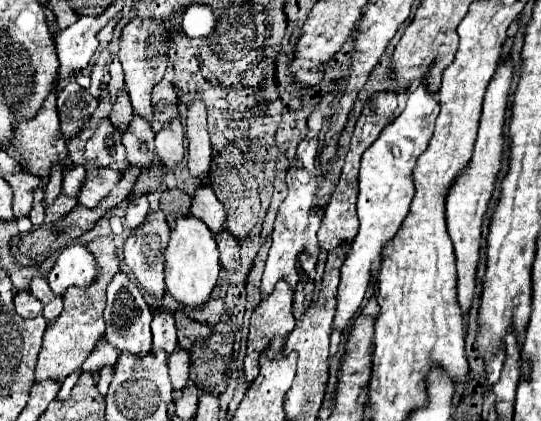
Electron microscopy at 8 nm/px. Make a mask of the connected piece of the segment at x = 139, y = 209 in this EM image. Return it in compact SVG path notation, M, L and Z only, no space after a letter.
M140 196L136 200L130 200L128 206L126 206L126 226L130 230L136 230L150 214L150 204L148 204L148 198L146 196Z

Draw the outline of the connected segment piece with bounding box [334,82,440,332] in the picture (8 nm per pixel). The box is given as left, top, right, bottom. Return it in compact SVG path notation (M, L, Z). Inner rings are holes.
M422 82L414 92L410 92L404 112L390 122L376 142L364 152L360 162L360 176L358 176L358 218L360 218L360 230L358 236L352 242L352 250L342 266L342 280L338 288L338 312L334 316L334 328L344 330L348 320L356 314L360 308L368 282L370 282L370 270L376 260L382 256L382 248L386 242L394 238L398 232L402 220L406 218L410 210L410 202L414 198L414 168L418 156L426 150L430 144L434 122L438 118L440 104L430 94L426 82Z

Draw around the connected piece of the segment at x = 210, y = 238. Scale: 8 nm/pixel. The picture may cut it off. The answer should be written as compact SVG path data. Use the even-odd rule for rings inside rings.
M178 216L164 252L164 276L168 294L172 294L184 308L200 310L208 304L212 296L212 290L218 282L218 272L220 262L214 234L210 234L202 220L194 220L192 216Z

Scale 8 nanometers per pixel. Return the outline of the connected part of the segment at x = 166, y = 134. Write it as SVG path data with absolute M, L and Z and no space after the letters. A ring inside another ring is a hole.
M172 120L156 134L156 156L166 168L176 168L184 158L184 128L180 120Z

